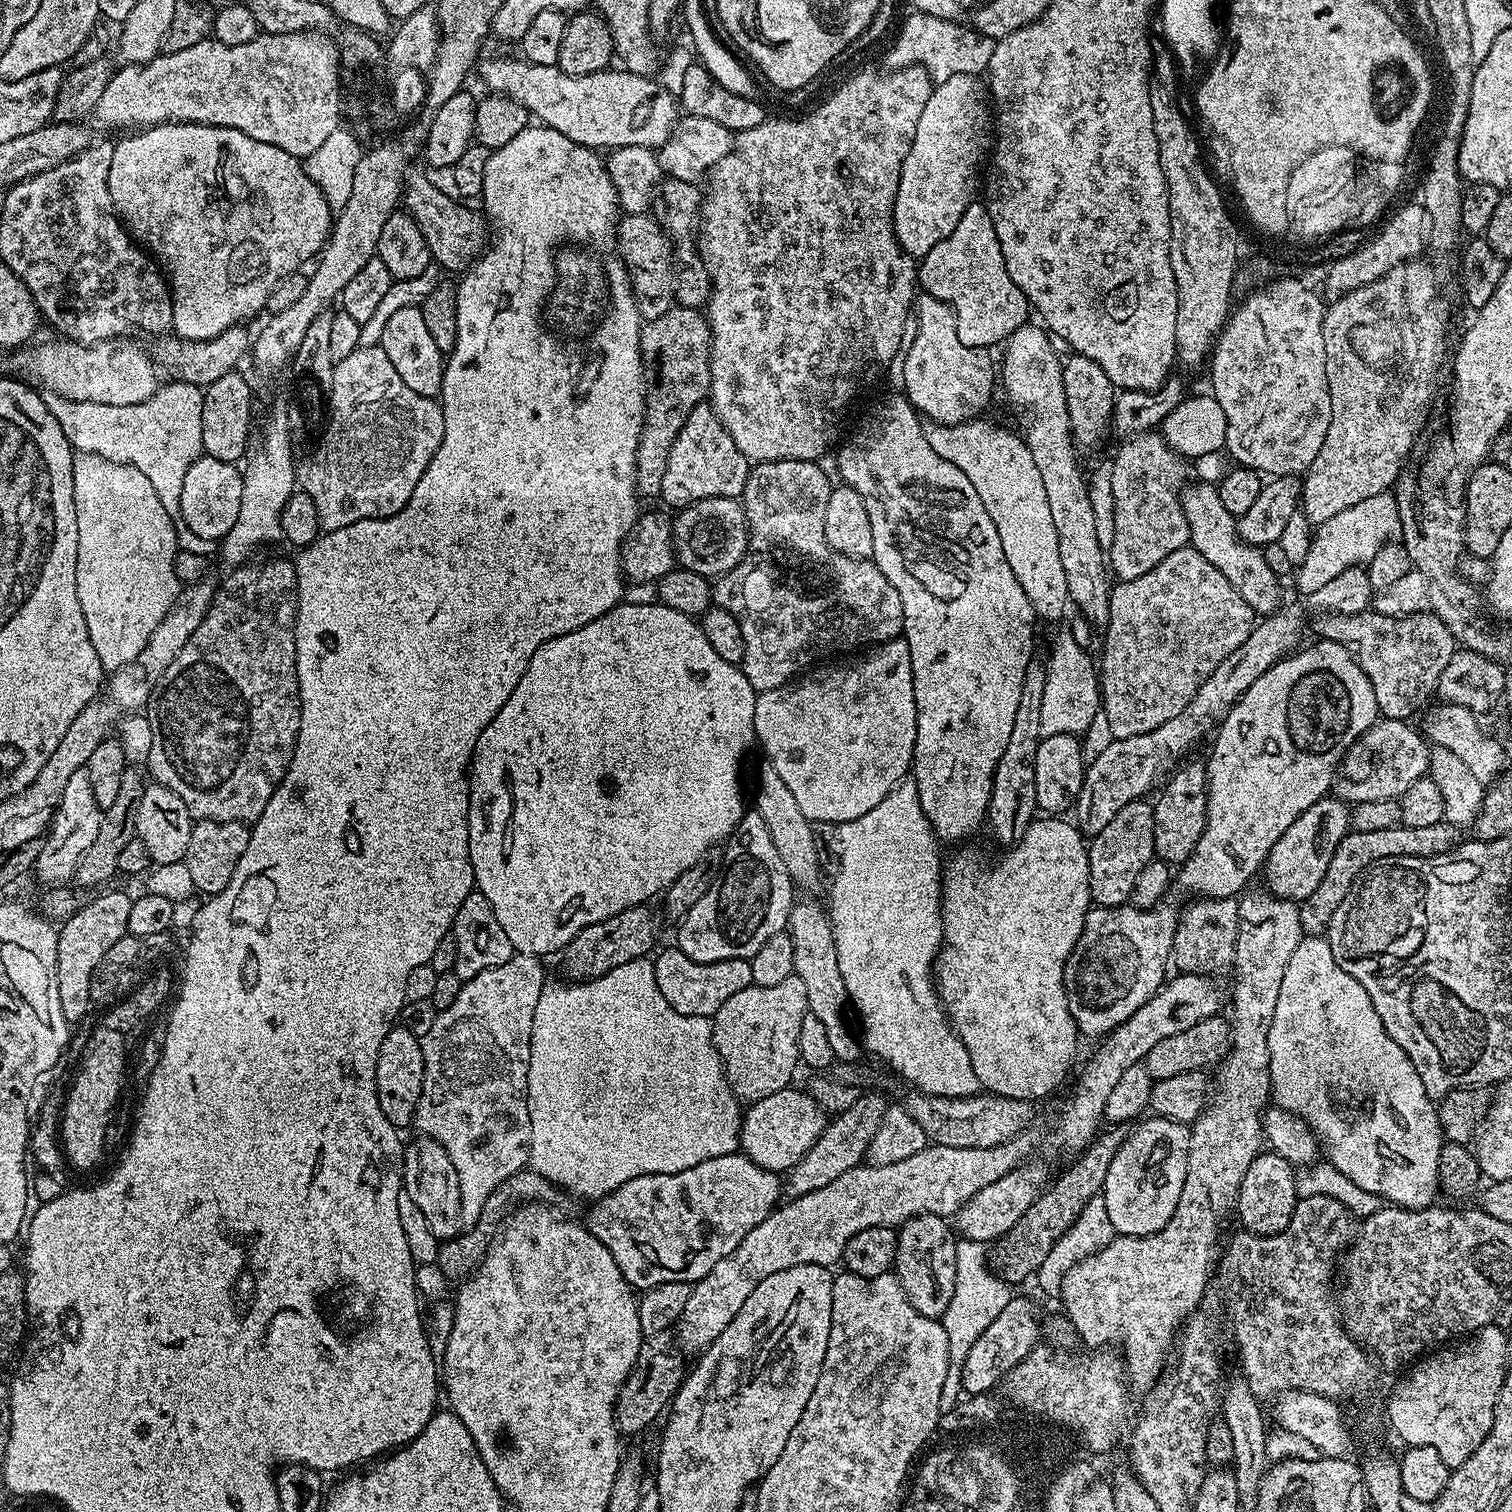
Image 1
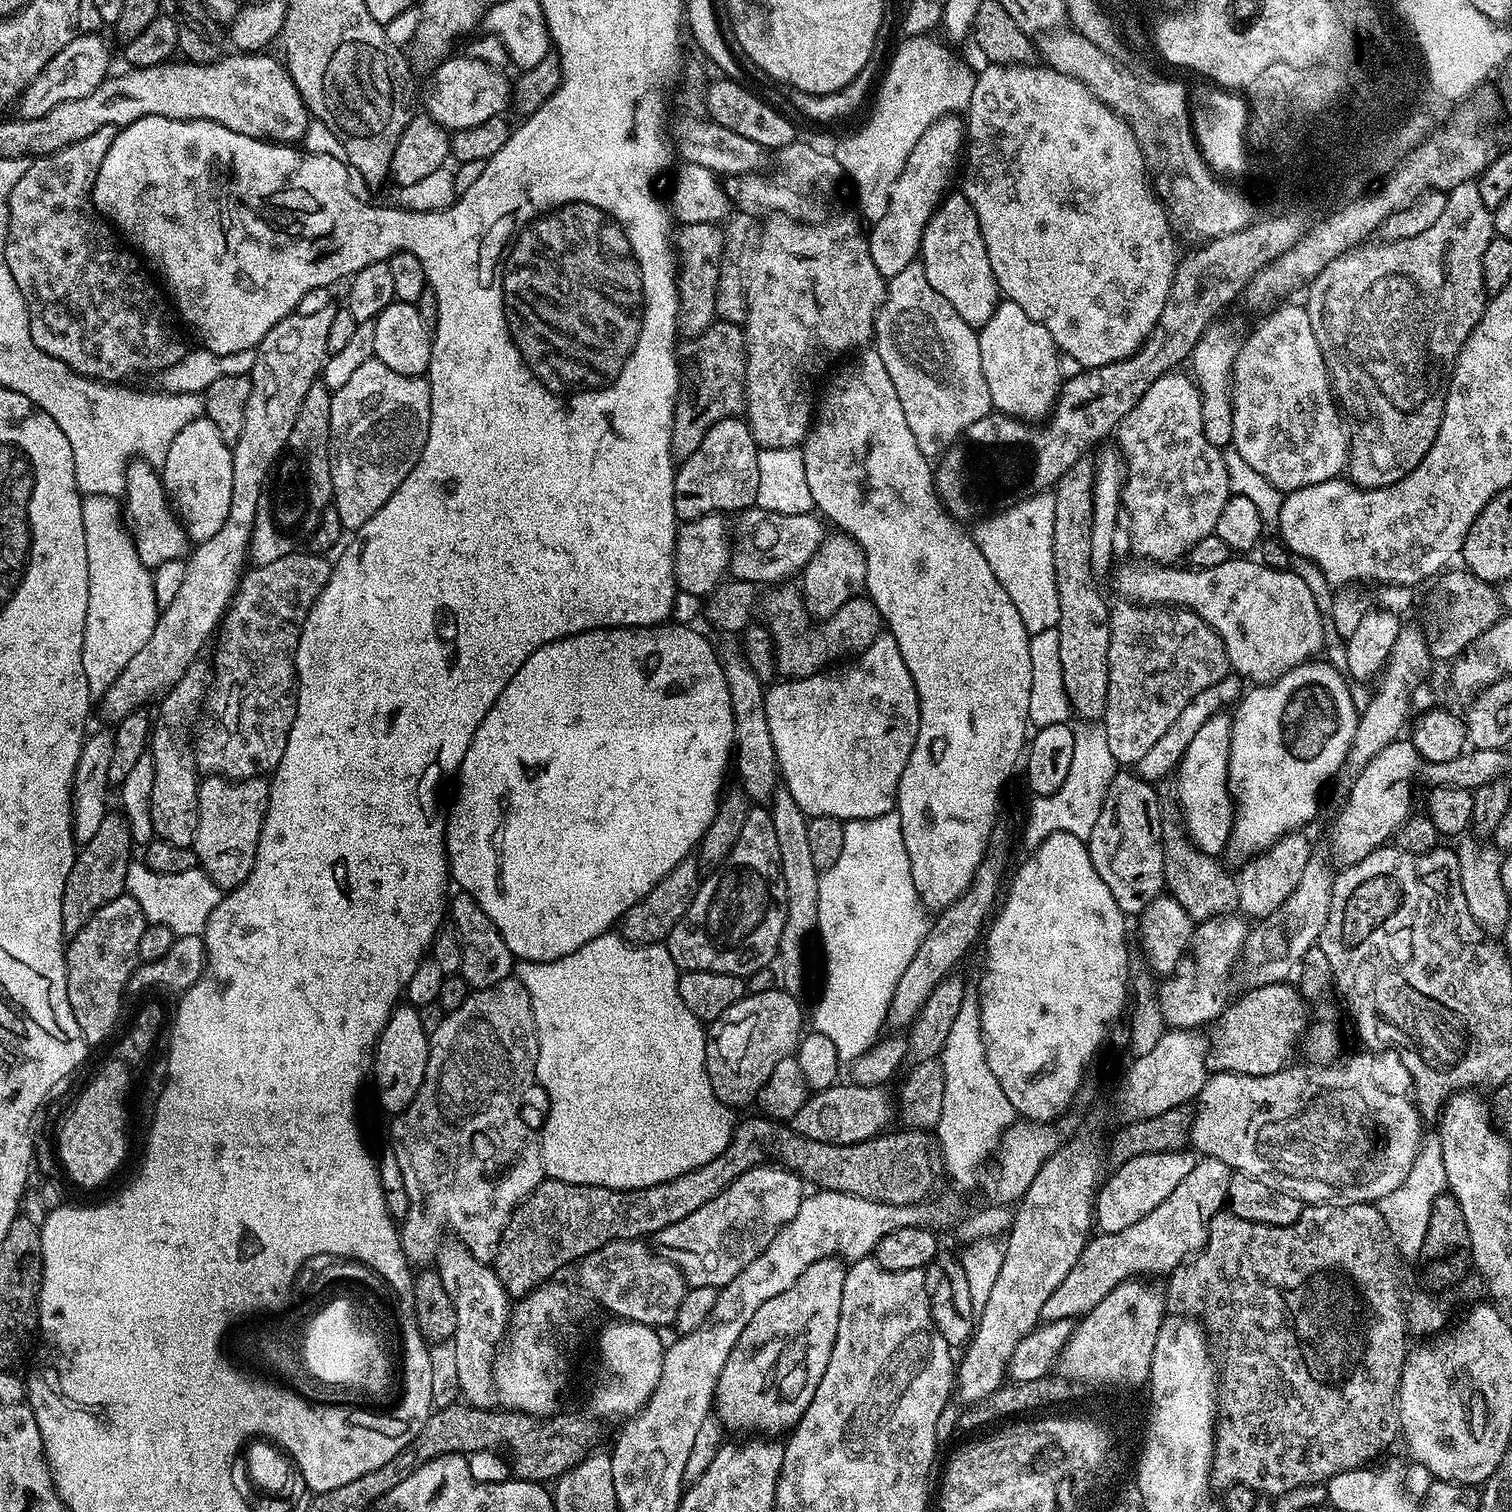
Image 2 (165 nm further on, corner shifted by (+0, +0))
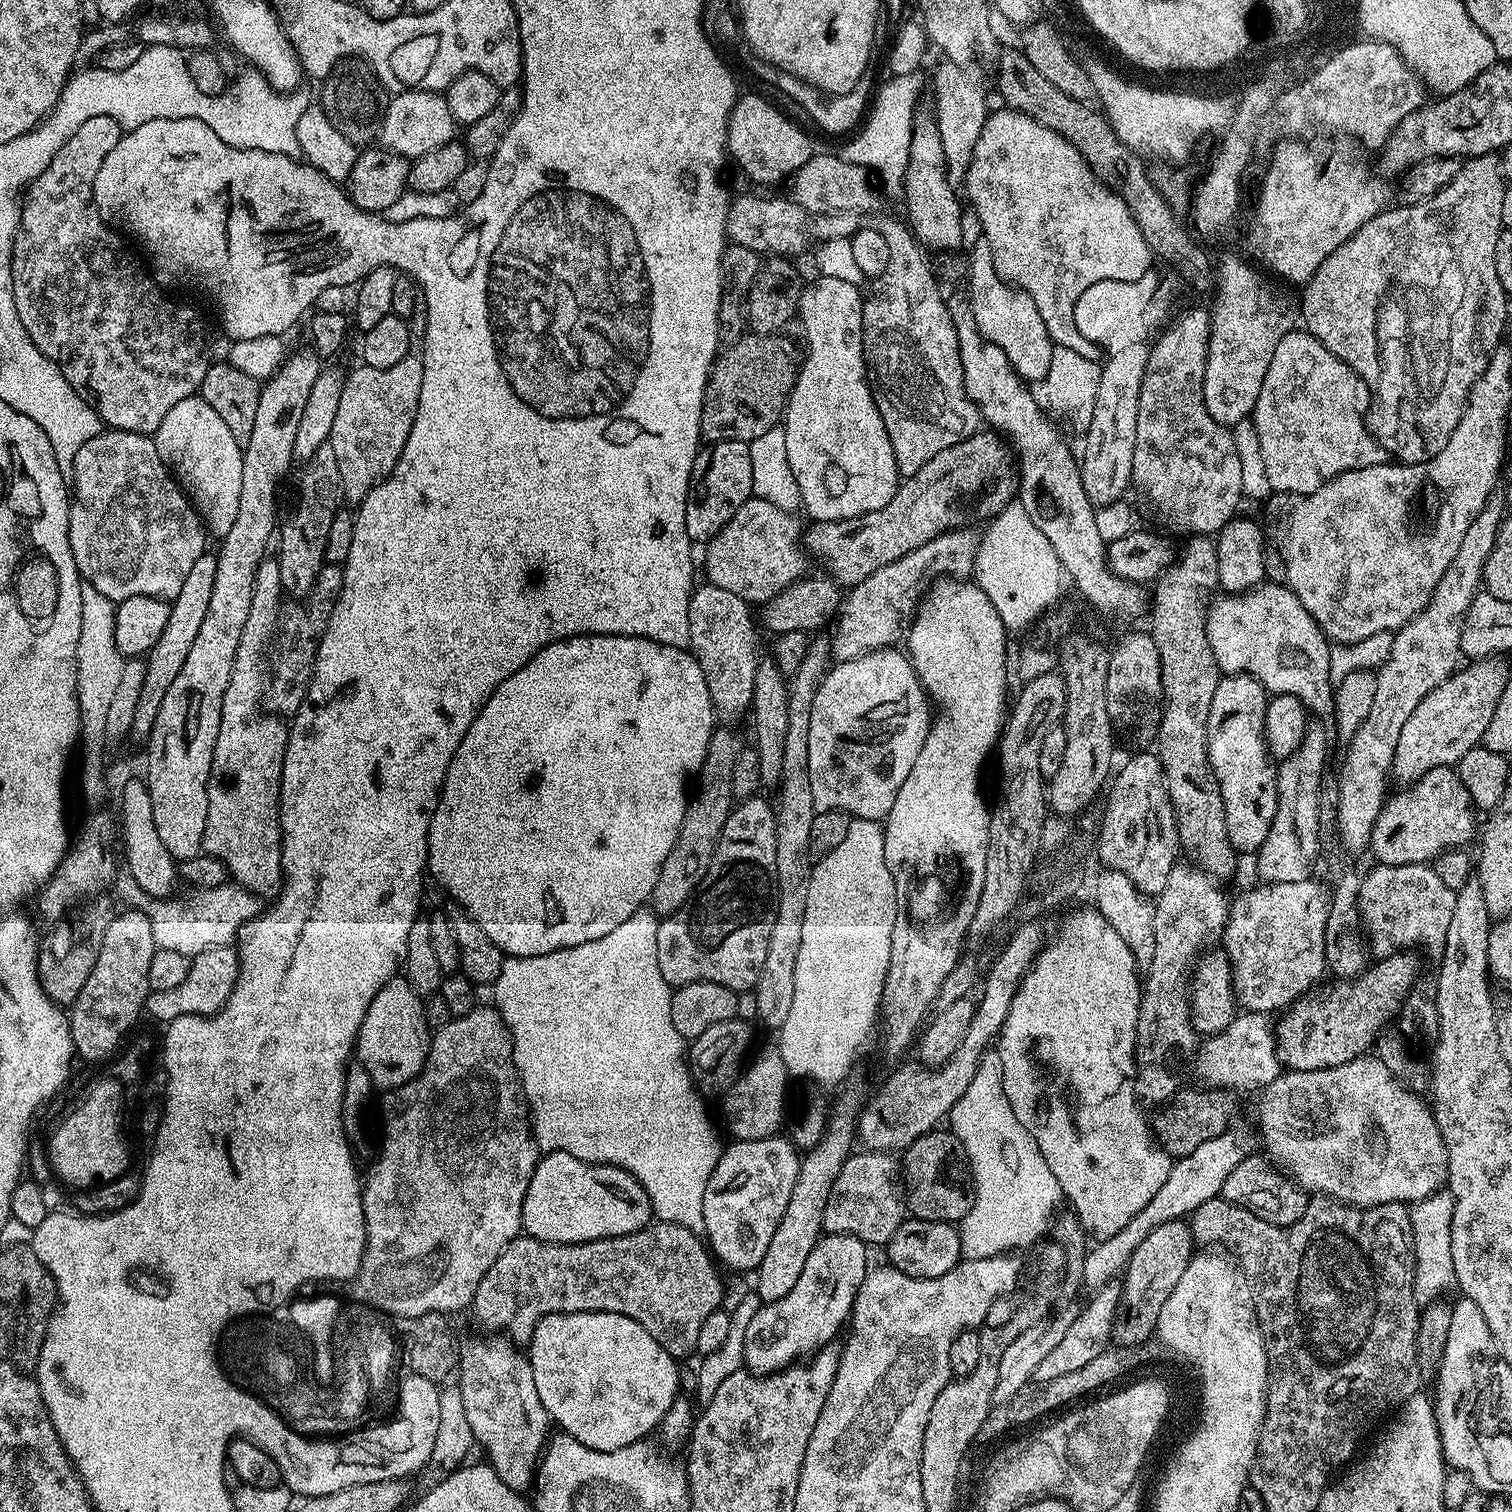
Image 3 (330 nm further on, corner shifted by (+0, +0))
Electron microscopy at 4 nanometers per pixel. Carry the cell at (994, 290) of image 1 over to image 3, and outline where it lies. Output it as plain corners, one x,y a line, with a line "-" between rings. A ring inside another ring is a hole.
917,115
913,121
902,203
908,211
906,220
912,229
912,235
925,249
956,248
964,240
964,216
960,213
960,200
952,189
953,181
948,175
947,167
946,154
942,150
942,138
938,134
935,119
931,115

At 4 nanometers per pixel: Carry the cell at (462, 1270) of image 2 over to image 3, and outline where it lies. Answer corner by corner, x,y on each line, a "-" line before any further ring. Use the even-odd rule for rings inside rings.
508,1338
490,1339
494,1340
474,1341
468,1353
463,1353
458,1368
462,1406
470,1421
473,1441
488,1451
487,1463
503,1484
524,1494
533,1487
541,1455
550,1439
548,1427
553,1427
554,1421
546,1406
542,1406
542,1398
538,1398
534,1370
521,1353
516,1353
517,1345

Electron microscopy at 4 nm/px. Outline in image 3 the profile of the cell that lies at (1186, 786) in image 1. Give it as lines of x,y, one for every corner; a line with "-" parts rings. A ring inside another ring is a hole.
1224,674
1210,701
1208,764
1222,794
1228,837
1240,854
1255,854
1260,851
1262,842
1266,842
1266,834
1270,834
1274,810
1278,810
1276,768
1264,740
1269,699
1269,693
1264,691
1253,676

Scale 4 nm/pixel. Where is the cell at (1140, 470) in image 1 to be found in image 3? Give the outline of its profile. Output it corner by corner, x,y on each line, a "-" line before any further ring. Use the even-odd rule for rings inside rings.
1207,307
1192,308
1182,313
1172,325
1169,323
1151,345
1142,378
1137,444
1133,454
1132,480
1135,487
1140,487
1145,498
1158,511
1172,516
1173,522
1185,528
1188,534
1219,533
1228,525
1235,513
1232,511
1244,496
1242,462
1238,462
1238,450
1234,446
1232,433
1210,416
1203,400
1203,376
1206,374
1207,346
1211,334
1209,317

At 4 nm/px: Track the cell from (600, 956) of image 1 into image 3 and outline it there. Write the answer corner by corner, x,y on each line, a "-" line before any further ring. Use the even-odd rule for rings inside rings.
720,726
713,731
704,765
698,773
700,781
697,784
695,781
694,784
695,795
688,801
676,845
663,860
664,865
658,874
656,888
650,897
651,907
657,917
673,916
679,908
685,907
706,878
708,867
714,858
714,850
720,841
722,826
726,826
726,818
734,807
732,790
734,762
738,762
738,754
742,754
745,747
745,741
740,741
739,734
731,727

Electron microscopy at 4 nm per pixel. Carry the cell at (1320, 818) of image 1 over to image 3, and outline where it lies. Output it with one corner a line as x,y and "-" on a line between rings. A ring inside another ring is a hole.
1434,766
1399,790
1397,796
1389,795
1385,799
1384,809
1374,822
1370,852
1377,856
1379,863
1428,864
1447,849
1464,848
1471,840
1473,843
1478,832
1478,812
1455,767

